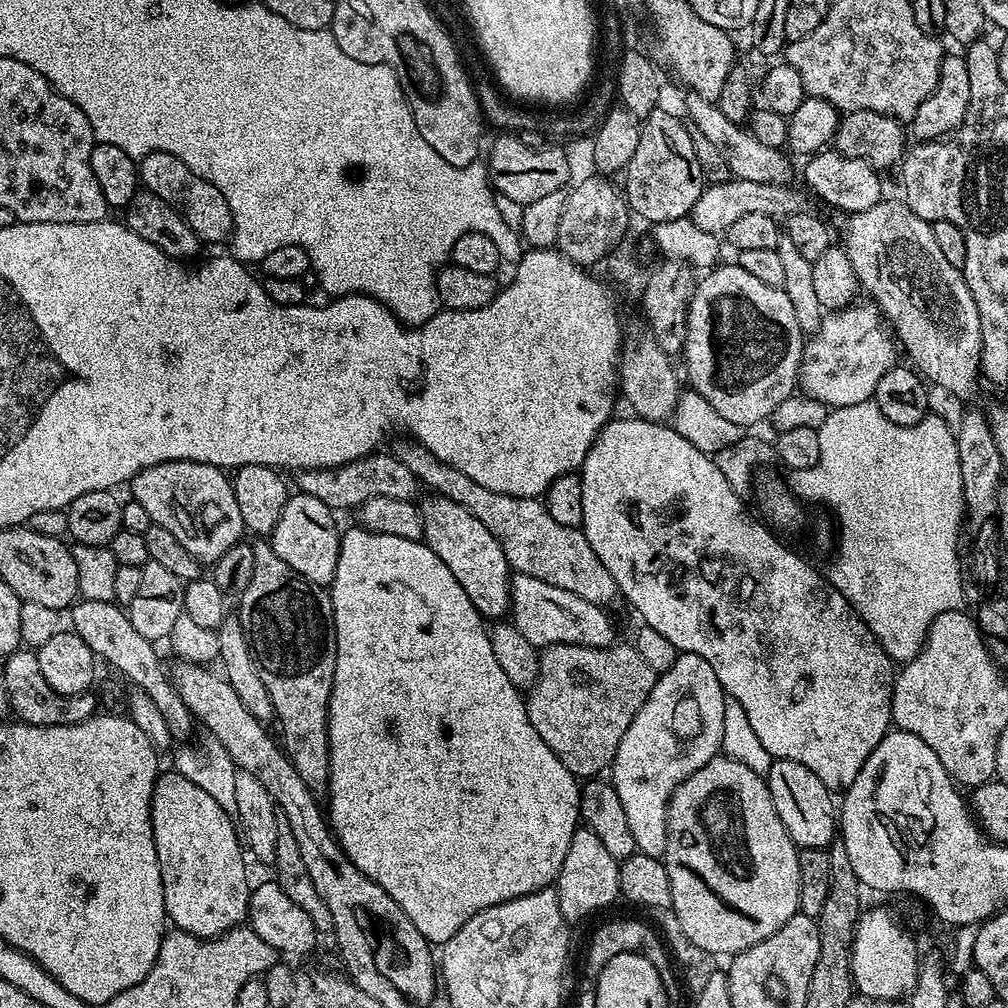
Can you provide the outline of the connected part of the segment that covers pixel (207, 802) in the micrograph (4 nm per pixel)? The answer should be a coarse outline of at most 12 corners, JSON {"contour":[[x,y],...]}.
{"contour":[[161,771],[152,833],[164,914],[211,938],[248,919],[233,817]]}

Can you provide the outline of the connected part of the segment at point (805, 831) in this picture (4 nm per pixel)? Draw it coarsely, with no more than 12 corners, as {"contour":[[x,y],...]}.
{"contour":[[773,759],[774,810],[797,849],[827,849],[838,804],[802,762]]}

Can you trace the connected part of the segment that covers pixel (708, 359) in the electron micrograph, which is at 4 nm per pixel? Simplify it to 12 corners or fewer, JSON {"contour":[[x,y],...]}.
{"contour":[[705,271],[682,359],[722,418],[797,391],[806,334],[783,288]]}

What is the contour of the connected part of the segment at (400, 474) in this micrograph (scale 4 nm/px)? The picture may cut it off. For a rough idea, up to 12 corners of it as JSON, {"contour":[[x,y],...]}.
{"contour":[[377,450],[337,468],[295,473],[333,510],[370,498],[415,501],[420,479]]}

